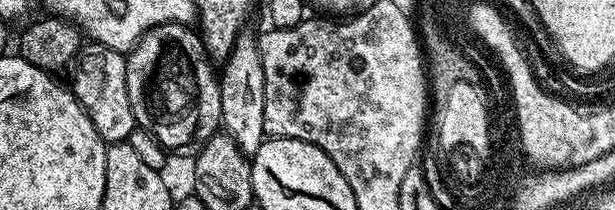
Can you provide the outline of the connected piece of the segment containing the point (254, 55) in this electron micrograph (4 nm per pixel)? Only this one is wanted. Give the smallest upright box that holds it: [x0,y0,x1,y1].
[218,35,266,155]

